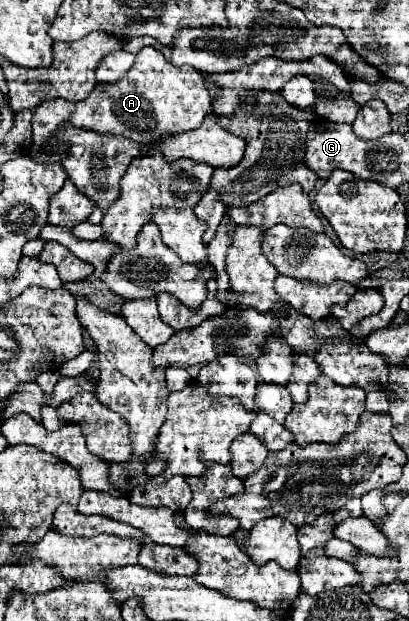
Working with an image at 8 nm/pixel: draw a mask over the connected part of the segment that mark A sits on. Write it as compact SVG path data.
M142 47L136 55L136 63L116 83L96 83L92 93L78 103L66 99L48 99L32 115L32 159L36 163L60 163L64 155L52 155L40 151L44 139L52 139L62 121L70 121L74 127L84 127L104 135L122 135L140 145L156 143L166 133L182 133L196 129L202 119L212 113L211 97L205 88L201 74L193 67L172 67L166 57L154 47Z

